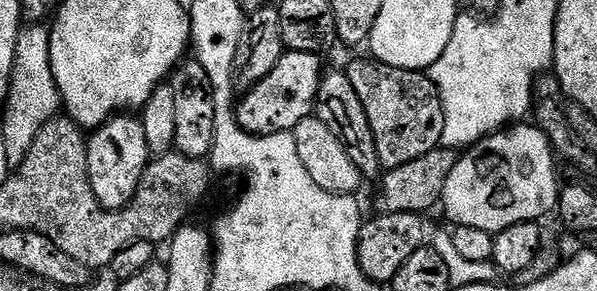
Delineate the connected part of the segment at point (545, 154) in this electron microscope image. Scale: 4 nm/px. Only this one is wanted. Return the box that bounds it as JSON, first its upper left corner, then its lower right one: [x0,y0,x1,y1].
[442,123,562,235]

